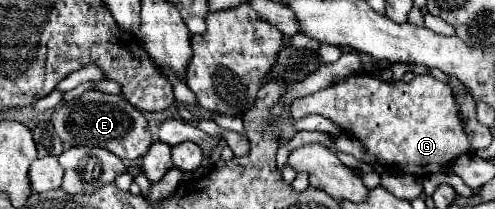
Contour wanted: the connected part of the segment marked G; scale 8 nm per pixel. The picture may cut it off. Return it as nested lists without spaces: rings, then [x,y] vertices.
[[[371,74],[351,76],[315,94],[295,98],[291,114],[295,120],[309,114],[329,118],[339,124],[343,132],[361,140],[365,150],[375,154],[385,166],[415,176],[439,172],[457,156],[471,150],[451,88],[433,76],[415,76],[409,84],[383,82]]]

